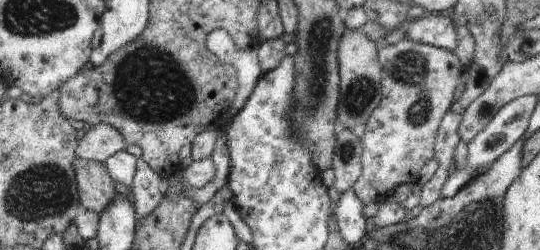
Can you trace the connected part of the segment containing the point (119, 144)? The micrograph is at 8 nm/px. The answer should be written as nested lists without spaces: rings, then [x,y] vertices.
[[[97,124],[78,140],[76,155],[82,160],[104,162],[109,156],[125,150],[125,138],[109,124]]]

